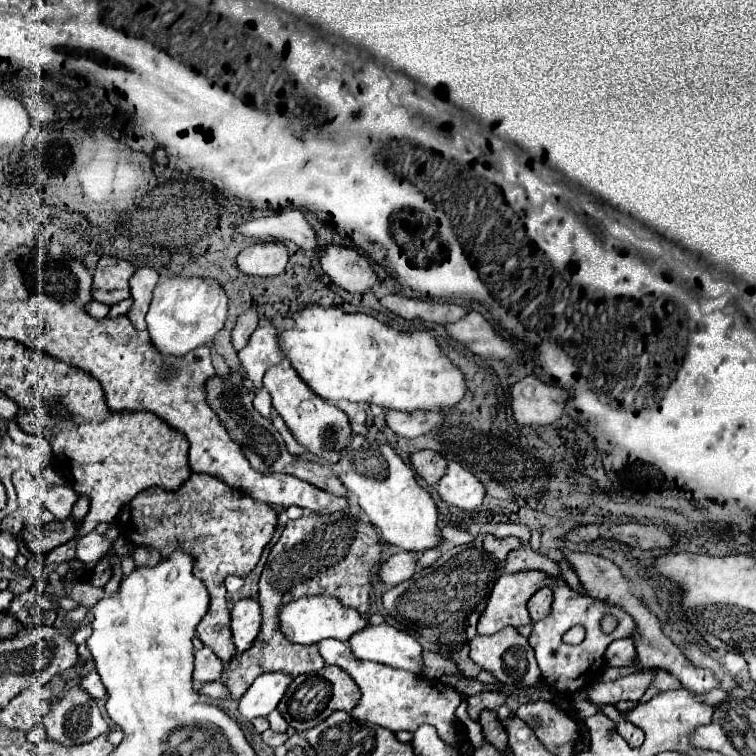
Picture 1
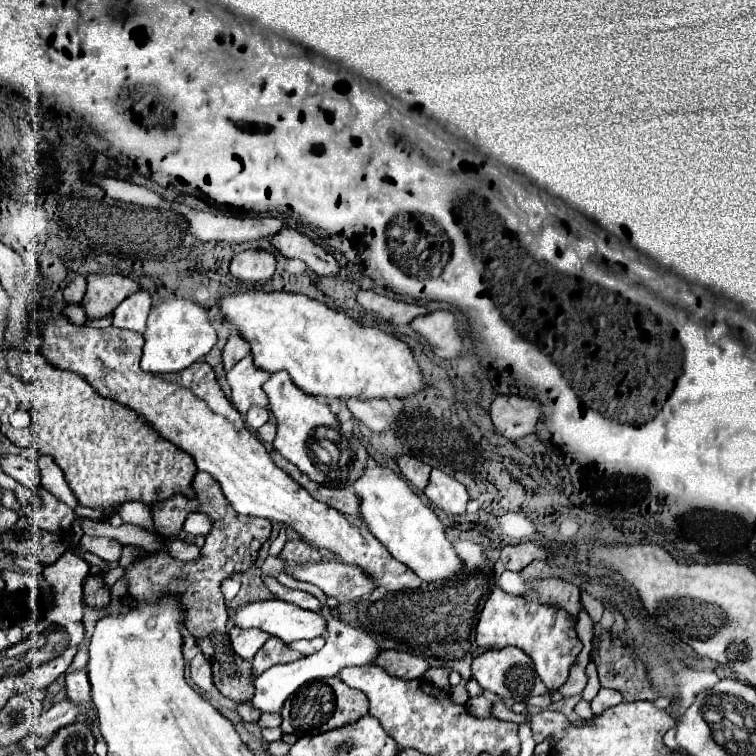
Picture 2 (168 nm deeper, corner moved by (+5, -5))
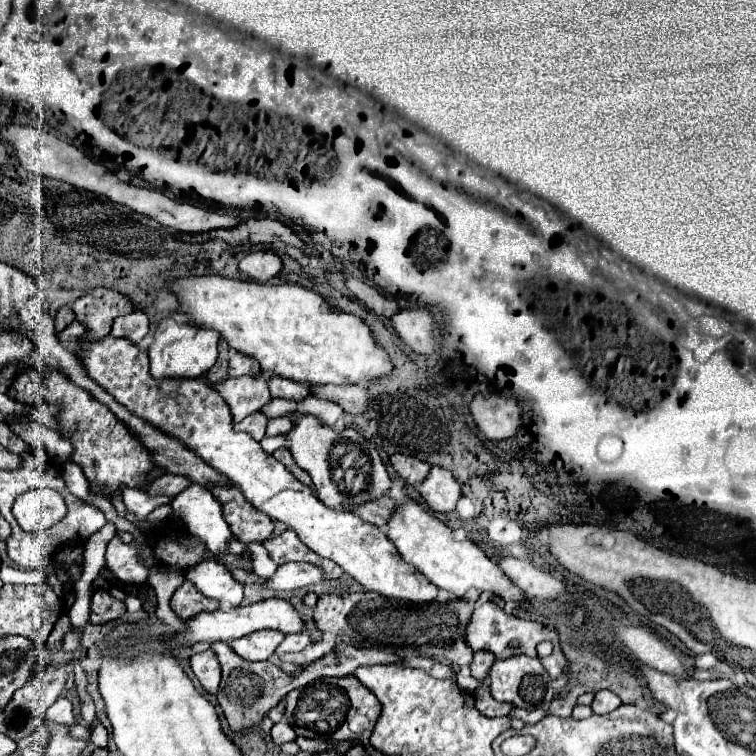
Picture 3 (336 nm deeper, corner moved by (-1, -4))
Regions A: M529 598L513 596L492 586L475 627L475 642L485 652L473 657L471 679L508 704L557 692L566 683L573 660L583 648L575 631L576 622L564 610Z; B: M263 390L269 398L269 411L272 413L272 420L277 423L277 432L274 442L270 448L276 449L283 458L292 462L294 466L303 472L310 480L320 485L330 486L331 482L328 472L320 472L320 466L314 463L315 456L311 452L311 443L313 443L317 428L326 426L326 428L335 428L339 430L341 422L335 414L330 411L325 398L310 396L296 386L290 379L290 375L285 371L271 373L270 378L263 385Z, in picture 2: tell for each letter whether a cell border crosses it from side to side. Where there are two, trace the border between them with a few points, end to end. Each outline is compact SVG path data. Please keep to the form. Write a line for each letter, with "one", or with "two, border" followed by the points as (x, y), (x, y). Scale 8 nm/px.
A: two, border (485, 649), (500, 649), (507, 646), (519, 647), (532, 660), (537, 675), (549, 691)
B: one

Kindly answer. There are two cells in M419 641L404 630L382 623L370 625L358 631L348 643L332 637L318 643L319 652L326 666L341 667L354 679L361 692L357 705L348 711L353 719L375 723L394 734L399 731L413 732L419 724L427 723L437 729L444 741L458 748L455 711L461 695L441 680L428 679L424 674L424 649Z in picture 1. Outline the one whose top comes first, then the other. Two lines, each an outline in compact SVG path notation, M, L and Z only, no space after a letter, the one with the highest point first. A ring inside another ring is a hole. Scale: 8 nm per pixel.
M382 623L370 625L349 639L357 659L382 663L409 674L424 674L424 649L419 641L404 630Z
M332 637L321 640L318 647L326 666L341 667L359 687L361 698L357 705L348 711L353 719L375 723L394 734L399 731L413 732L419 728L419 724L427 723L437 729L444 741L458 748L461 739L457 739L455 731L455 723L458 725L455 711L459 707L461 695L454 687L445 685L438 679L428 679L423 675L409 674L408 671L396 670L382 663L357 659L348 643Z

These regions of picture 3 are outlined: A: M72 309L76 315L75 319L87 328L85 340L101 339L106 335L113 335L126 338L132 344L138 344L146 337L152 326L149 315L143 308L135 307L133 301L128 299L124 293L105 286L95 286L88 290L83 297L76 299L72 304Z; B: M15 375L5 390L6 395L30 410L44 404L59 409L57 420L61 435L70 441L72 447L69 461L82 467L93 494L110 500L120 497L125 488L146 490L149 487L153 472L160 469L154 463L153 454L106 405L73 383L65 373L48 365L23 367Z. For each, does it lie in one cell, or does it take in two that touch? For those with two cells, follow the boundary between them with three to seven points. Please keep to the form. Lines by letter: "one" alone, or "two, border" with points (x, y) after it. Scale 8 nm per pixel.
A: two, border (135, 308), (118, 316), (111, 323), (109, 334)
B: one

